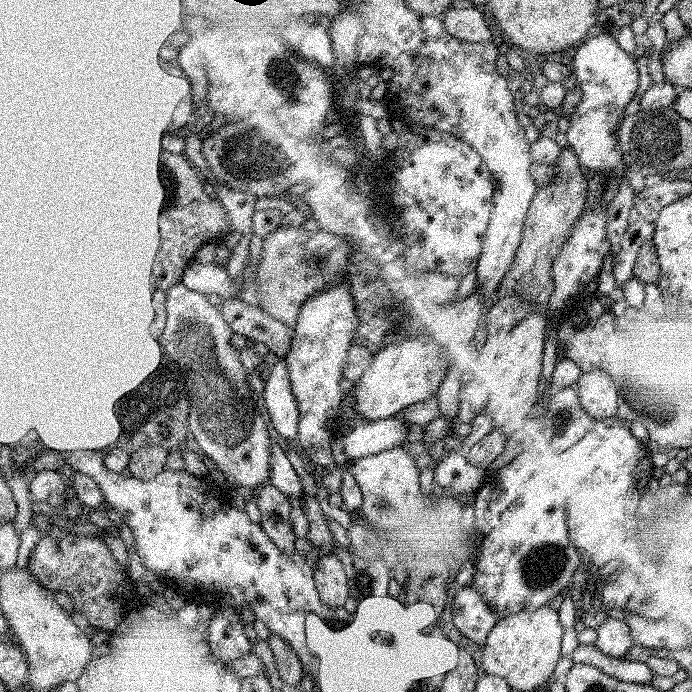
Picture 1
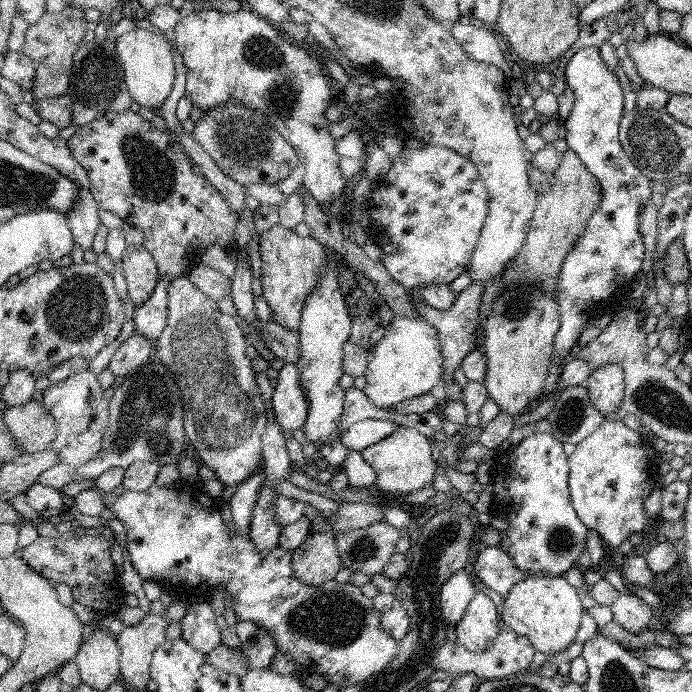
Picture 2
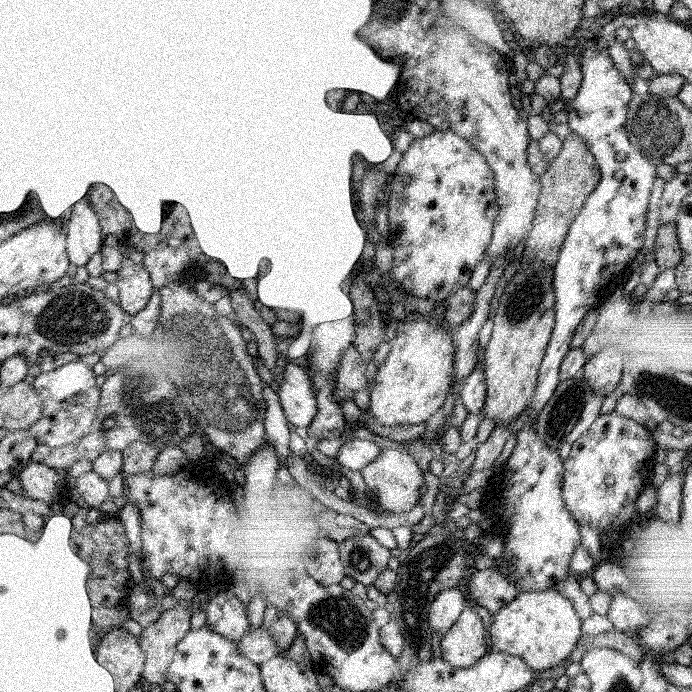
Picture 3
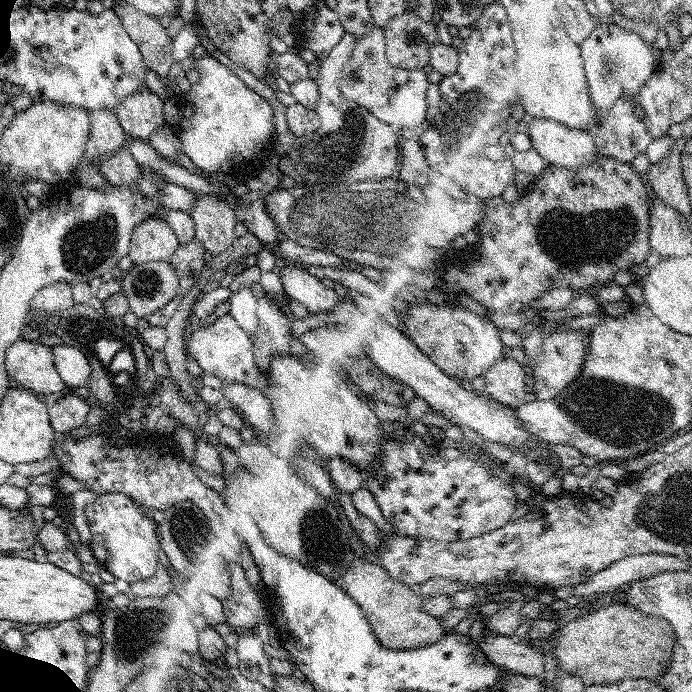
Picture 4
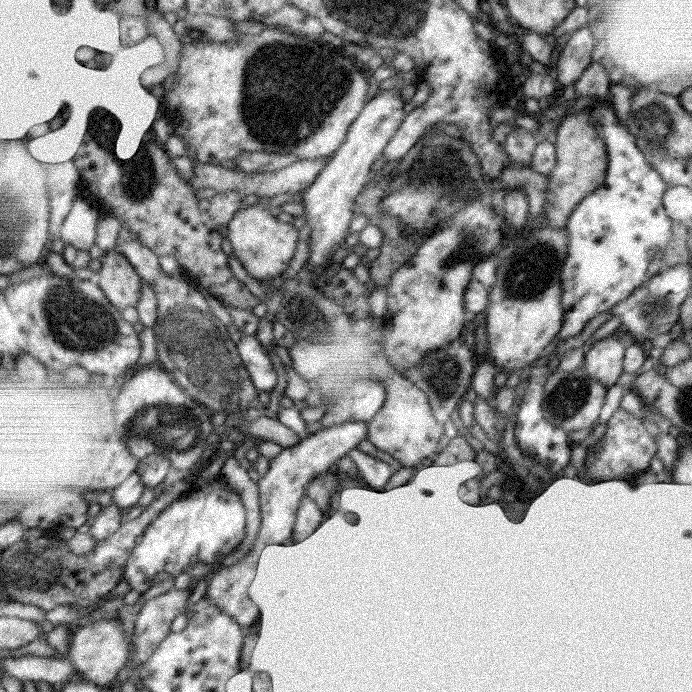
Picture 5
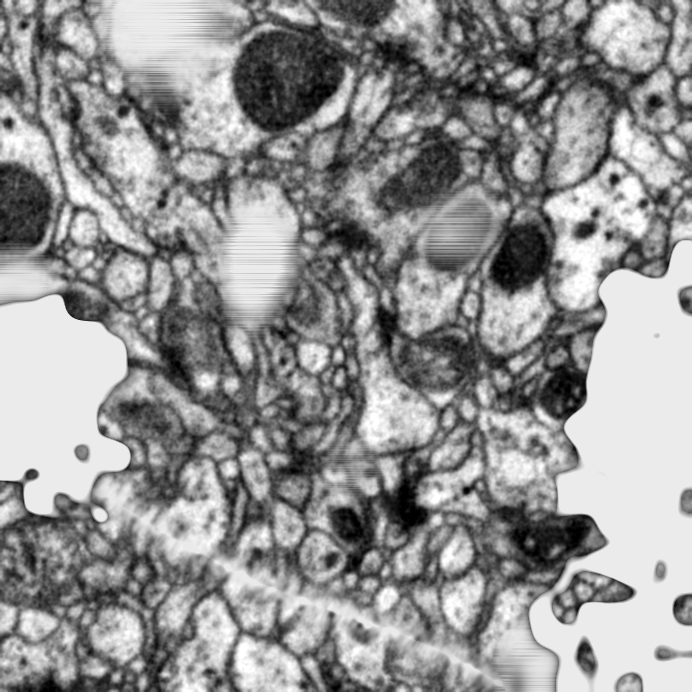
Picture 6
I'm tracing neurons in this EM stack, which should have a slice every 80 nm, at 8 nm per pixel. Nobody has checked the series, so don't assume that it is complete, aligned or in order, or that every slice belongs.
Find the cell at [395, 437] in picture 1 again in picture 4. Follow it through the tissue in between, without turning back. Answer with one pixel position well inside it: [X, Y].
[243, 307]

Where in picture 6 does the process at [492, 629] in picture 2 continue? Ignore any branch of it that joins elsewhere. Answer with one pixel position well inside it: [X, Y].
[463, 600]

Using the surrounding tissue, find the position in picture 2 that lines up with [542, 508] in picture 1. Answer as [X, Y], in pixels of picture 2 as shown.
[549, 489]

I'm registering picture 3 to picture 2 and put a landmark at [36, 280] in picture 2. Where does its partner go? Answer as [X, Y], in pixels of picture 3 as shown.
[29, 300]

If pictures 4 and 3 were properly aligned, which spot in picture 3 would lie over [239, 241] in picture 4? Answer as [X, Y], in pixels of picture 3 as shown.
[291, 470]

